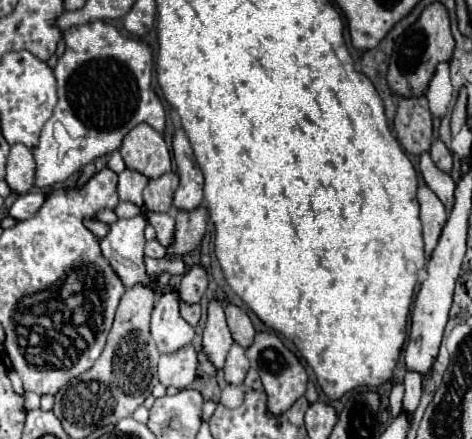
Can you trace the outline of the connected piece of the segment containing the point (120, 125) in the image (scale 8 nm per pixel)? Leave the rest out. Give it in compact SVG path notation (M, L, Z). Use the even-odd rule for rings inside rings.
M105 21L73 25L63 33L63 39L67 47L55 67L59 101L41 131L39 145L33 149L37 163L37 187L59 185L83 165L119 149L123 137L139 123L149 123L159 133L165 131L165 109L151 87L153 57L147 43L123 37ZM57 122L65 125L71 137L83 139L83 145L79 149L71 149L63 159L59 157L58 143L54 138Z

